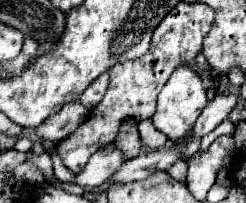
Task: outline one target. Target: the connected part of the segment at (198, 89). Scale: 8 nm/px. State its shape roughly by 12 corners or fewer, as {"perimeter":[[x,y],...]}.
{"perimeter":[[174,69],[152,121],[178,143],[208,105],[202,77]]}

